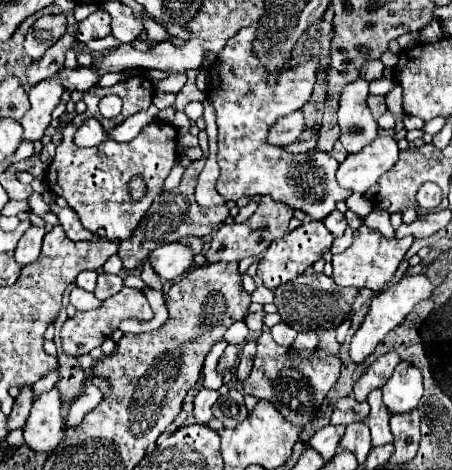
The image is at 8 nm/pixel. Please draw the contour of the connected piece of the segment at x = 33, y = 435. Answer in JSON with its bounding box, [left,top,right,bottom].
[24,389,64,451]

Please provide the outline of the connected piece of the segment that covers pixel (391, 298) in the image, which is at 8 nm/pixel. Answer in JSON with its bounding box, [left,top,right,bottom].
[350,275,432,363]

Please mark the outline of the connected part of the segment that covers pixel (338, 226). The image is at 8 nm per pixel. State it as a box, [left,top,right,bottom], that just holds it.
[324,211,346,239]

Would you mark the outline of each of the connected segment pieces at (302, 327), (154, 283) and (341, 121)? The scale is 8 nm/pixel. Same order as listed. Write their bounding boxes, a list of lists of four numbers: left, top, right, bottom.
[[274,275,360,331],[141,261,163,290],[338,79,378,153]]

